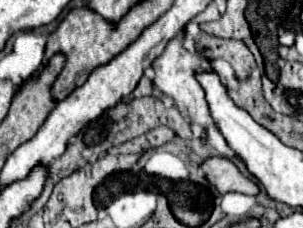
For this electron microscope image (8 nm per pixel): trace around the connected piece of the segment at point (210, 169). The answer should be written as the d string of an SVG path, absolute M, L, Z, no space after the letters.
M208 158L206 162L202 162L200 166L204 170L204 176L206 180L216 186L216 190L220 194L226 194L226 192L242 192L242 194L258 194L258 186L246 178L228 158Z

